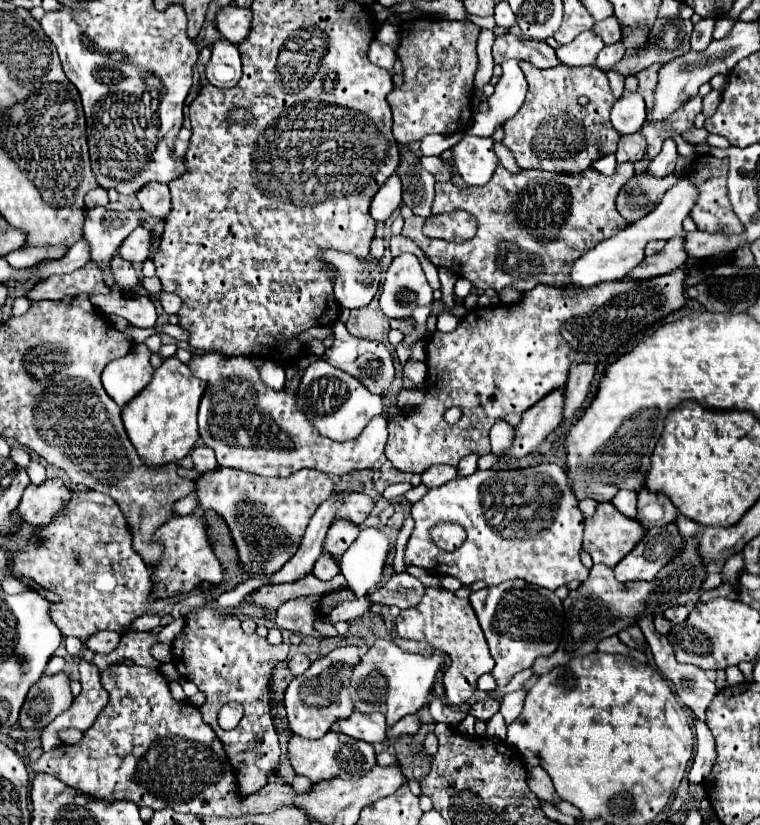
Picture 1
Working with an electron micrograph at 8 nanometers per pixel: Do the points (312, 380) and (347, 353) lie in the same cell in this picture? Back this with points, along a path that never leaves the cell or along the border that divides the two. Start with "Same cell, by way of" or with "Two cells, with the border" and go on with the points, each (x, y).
Two cells, with the border (321, 358), (333, 365), (333, 367), (342, 369), (356, 377), (371, 393), (383, 397)

